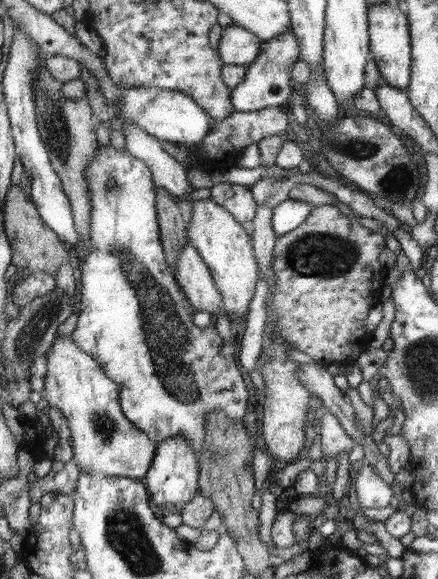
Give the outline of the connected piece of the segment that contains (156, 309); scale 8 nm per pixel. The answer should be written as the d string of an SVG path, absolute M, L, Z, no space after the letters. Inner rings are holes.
M108 144L108 146L98 145L97 149L96 158L88 164L88 170L86 170L87 184L89 184L87 193L91 202L90 231L92 231L92 244L90 244L90 249L85 256L81 257L80 284L82 284L82 288L80 294L82 294L82 298L80 298L80 304L77 306L78 321L71 337L72 340L75 340L75 345L82 352L94 356L102 365L104 373L120 386L119 403L122 405L124 416L127 416L132 424L139 429L143 429L157 443L175 436L184 437L195 446L195 450L198 452L204 442L205 420L208 411L221 408L233 421L244 425L244 414L246 414L246 404L248 404L248 388L242 380L242 372L238 370L238 364L236 364L234 357L226 358L226 356L220 354L220 348L222 348L222 344L226 344L226 341L222 340L218 336L218 331L214 330L215 319L207 327L196 325L194 320L196 310L182 292L176 276L166 262L164 246L160 244L160 238L158 238L159 222L156 222L157 192L154 192L152 176L150 176L150 170L148 170L149 166L139 158L128 154L126 148L125 150L116 150L111 144ZM110 178L114 178L114 182L116 182L114 188L106 187Z

